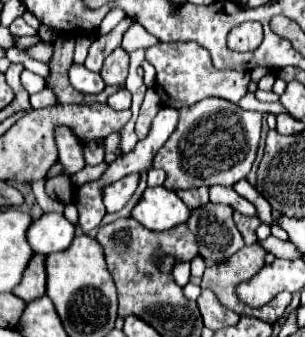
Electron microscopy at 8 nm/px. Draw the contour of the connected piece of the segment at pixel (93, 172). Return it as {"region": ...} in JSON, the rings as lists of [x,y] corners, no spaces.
{"region":[[[99,163],[99,165],[85,165],[79,173],[75,173],[75,175],[71,177],[73,187],[81,187],[83,183],[89,183],[89,181],[99,179],[99,177],[103,175],[103,171],[105,171],[105,169],[107,169],[107,165],[105,165],[105,163]]]}

